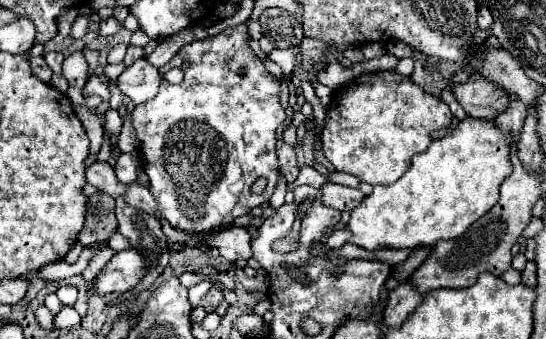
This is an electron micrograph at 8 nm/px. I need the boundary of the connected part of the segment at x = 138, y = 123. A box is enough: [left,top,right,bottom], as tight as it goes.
[132,24,286,232]

